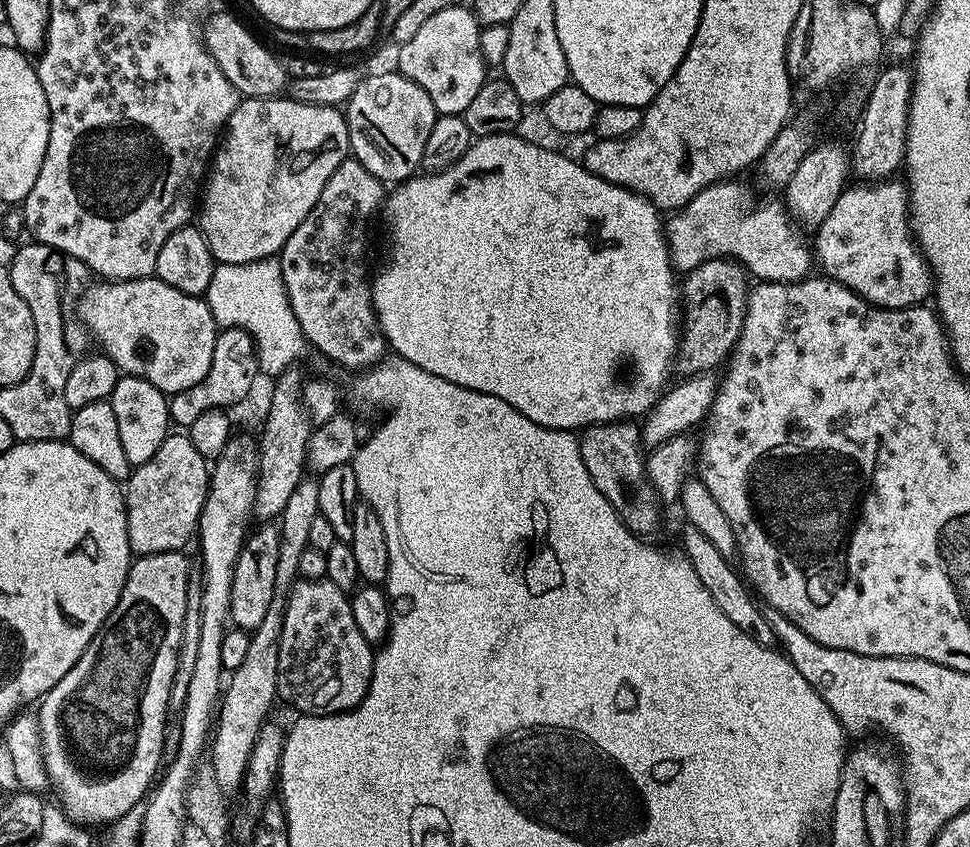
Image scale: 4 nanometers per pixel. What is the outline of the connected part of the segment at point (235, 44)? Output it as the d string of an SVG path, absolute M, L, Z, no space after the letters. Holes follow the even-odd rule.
M213 11L202 25L202 39L208 52L218 62L218 70L244 98L276 98L285 91L290 77L285 72L281 57L275 56L242 21L228 12ZM285 83L285 84L284 84Z

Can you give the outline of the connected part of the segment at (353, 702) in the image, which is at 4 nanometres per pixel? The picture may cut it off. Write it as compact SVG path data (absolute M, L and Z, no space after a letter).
M299 579L285 597L282 634L279 636L277 695L309 716L347 712L361 704L372 681L375 651L355 625L349 595L328 579Z

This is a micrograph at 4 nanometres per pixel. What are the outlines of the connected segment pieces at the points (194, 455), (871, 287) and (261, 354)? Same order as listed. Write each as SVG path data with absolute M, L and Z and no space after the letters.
M187 434L168 435L162 446L158 446L154 458L137 465L124 486L132 552L148 555L185 549L199 527L210 480L207 457L198 454L192 439Z
M896 179L856 182L856 185L845 187L838 202L834 202L834 210L830 210L828 217L815 229L814 260L825 277L845 284L869 304L880 308L915 308L923 305L927 296L929 299L933 295L934 273L912 235L907 183Z
M269 258L258 262L242 262L241 264L217 264L210 278L210 286L206 293L210 310L214 314L220 328L241 328L251 334L256 344L256 357L260 360L261 373L279 374L297 363L296 359L306 349L306 341L302 334L302 326L298 326L298 318L294 318L294 310L290 306L290 298L286 294L286 286L282 282L282 266L279 259Z

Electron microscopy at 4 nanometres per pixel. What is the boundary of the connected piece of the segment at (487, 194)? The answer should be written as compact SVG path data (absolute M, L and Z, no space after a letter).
M507 132L506 134L479 137L469 146L466 154L462 154L462 158L458 158L458 162L454 162L444 172L417 174L411 180L405 180L395 185L387 193L382 205L382 220L383 216L385 222L388 223L388 236L392 239L392 245L388 248L388 261L385 262L384 269L377 276L375 273L372 280L372 305L374 314L378 318L378 326L384 335L384 341L399 359L414 362L414 366L422 366L422 370L430 370L430 374L438 374L438 378L446 378L446 382L454 382L458 386L466 386L470 390L478 390L482 394L490 394L494 398L502 398L502 402L510 402L510 406L514 410L518 410L518 414L526 414L526 418L530 418L530 422L538 422L538 426L565 430L583 430L592 427L593 424L609 424L615 420L647 417L648 412L669 387L668 371L673 371L678 351L678 325L682 320L682 288L678 283L678 272L672 267L672 253L668 247L666 224L662 219L661 209L644 196L618 186L606 178L598 178L598 174L585 168L579 159L571 160L570 157L563 156L562 153L555 152L552 148L543 148L540 144L531 144L530 141L523 140L516 132Z

